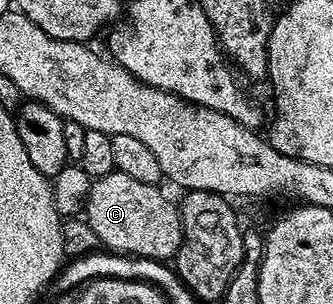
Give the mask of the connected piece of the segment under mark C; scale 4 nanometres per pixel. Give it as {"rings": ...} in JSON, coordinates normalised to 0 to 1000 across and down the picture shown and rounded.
{"rings":[[[336,566],[309,582],[273,592],[270,625],[258,635],[252,704],[282,780],[297,793],[297,809],[339,826],[354,839],[396,845],[438,845],[447,859],[508,862],[535,842],[535,819],[547,809],[547,707],[532,671],[523,674],[483,635],[474,609],[417,602],[396,589],[396,576]]]}

